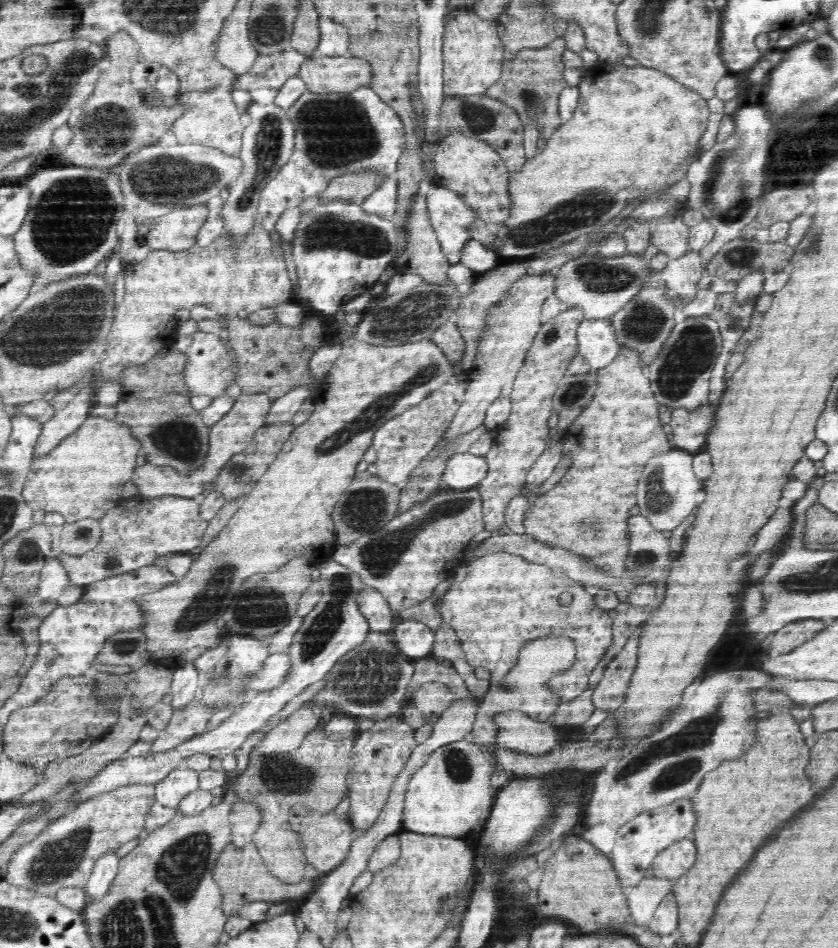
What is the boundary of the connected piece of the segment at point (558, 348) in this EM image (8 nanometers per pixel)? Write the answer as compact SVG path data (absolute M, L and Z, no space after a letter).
M579 306L563 308L555 317L542 323L540 330L534 337L532 346L528 349L525 361L522 363L518 374L516 375L511 390L511 408L512 413L509 420L497 429L498 436L493 439L491 451L486 454L485 460L489 467L484 480L480 482L477 491L481 494L483 506L483 521L485 522L486 533L504 528L504 511L511 498L521 493L525 485L527 474L530 468L540 459L547 440L553 431L548 428L548 419L553 410L553 397L558 388L559 382L567 374L567 368L572 362L572 358L578 353L577 330L578 326L586 320L584 311Z

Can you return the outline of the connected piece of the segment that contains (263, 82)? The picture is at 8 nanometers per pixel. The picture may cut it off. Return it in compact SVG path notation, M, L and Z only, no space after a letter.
M295 49L286 50L282 53L272 55L274 66L268 70L264 76L254 76L254 74L238 75L236 88L280 88L288 78L298 74L299 68L307 59L306 56L298 53Z

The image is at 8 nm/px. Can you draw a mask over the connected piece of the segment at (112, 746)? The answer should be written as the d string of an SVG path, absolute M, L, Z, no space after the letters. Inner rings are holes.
M126 704L118 710L118 720L109 728L108 732L93 745L90 745L82 754L69 756L68 758L59 758L49 762L46 770L39 775L38 782L28 792L22 793L16 801L7 806L17 806L32 804L34 802L44 801L51 795L55 795L62 787L65 787L72 781L83 781L96 776L101 769L112 761L116 761L138 740L139 734L147 725L147 718L144 712L137 712L132 705ZM124 708L124 710L122 710Z

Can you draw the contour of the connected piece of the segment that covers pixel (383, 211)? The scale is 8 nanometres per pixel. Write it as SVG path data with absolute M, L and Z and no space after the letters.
M390 175L381 182L381 185L373 194L365 198L361 207L368 214L375 214L391 221L396 214L397 202L397 177L396 175Z

